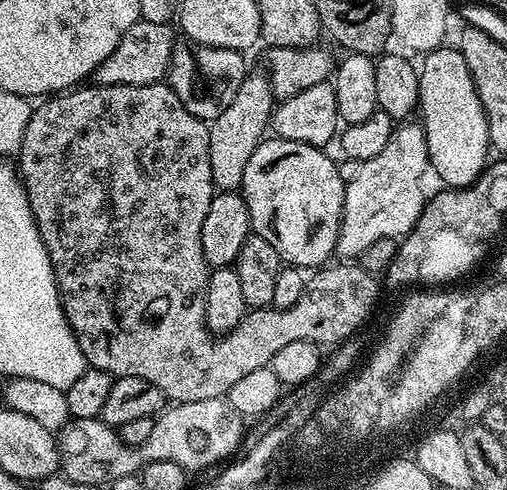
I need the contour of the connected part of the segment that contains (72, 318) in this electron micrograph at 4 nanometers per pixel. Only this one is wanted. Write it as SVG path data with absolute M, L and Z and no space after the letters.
M165 82L149 83L148 85L82 85L77 89L71 89L65 93L55 94L53 97L47 98L45 101L33 108L30 112L30 120L24 129L24 141L22 148L19 149L16 156L16 167L20 172L20 178L26 184L26 196L30 202L30 208L34 214L34 220L38 226L40 237L46 246L46 252L50 255L50 264L54 270L54 279L58 283L58 294L62 297L62 312L65 313L67 321L70 322L70 328L74 330L76 341L80 345L80 349L84 353L87 364L93 370L107 371L112 377L140 377L144 381L151 382L152 385L160 389L167 400L174 403L191 403L192 401L208 401L209 399L221 399L229 396L232 385L236 385L236 381L240 381L240 377L245 377L246 374L252 373L252 369L260 369L261 367L271 366L276 357L276 353L280 353L280 349L284 349L286 339L294 341L294 335L322 335L322 323L314 323L314 319L322 319L322 307L314 307L314 315L310 315L310 311L306 311L306 315L302 315L302 307L306 307L306 303L318 303L318 299L322 299L322 279L318 279L318 283L307 282L306 291L300 297L300 301L296 301L296 305L292 305L283 311L280 308L271 306L269 309L254 309L251 310L245 317L234 326L234 330L223 334L219 343L214 343L215 336L206 328L206 301L204 292L208 285L208 277L211 273L211 268L204 257L204 249L200 241L200 229L204 229L204 217L208 217L208 205L212 205L216 194L214 186L214 178L212 177L212 157L210 156L210 128L207 120L198 119L192 113L188 113L188 109L184 109L184 105L180 101L180 97L176 97L176 93Z

